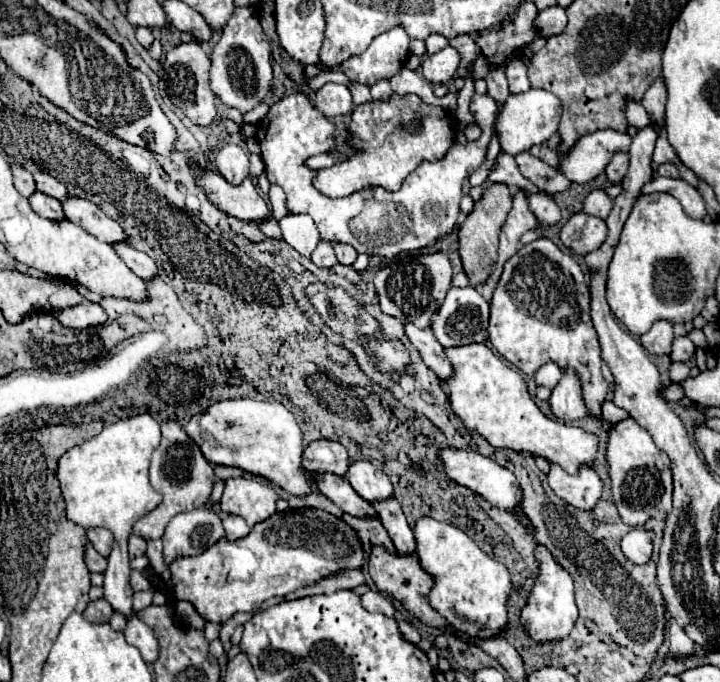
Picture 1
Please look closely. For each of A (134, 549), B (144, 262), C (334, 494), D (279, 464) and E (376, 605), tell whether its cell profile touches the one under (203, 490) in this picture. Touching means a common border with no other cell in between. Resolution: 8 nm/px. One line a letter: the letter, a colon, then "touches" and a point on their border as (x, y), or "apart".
A: touches (140, 536)
B: apart
C: apart
D: touches (198, 446)
E: apart

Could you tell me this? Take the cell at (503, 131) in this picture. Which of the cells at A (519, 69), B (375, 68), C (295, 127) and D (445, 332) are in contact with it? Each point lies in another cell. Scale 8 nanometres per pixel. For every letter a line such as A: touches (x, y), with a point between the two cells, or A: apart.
A: touches (520, 92)
B: apart
C: touches (493, 124)
D: apart

